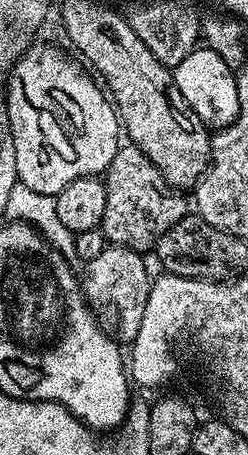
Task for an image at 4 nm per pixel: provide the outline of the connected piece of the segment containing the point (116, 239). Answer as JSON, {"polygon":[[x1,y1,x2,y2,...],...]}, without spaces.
{"polygon":[[132,143,118,148,115,159,111,159,103,174,103,180,107,207,103,211,100,230,109,245,122,245,138,251,152,250,157,240,190,212,190,202,189,205,185,202,186,194,169,185,159,167,155,167,155,163,151,163,151,159,147,159,147,155]]}

